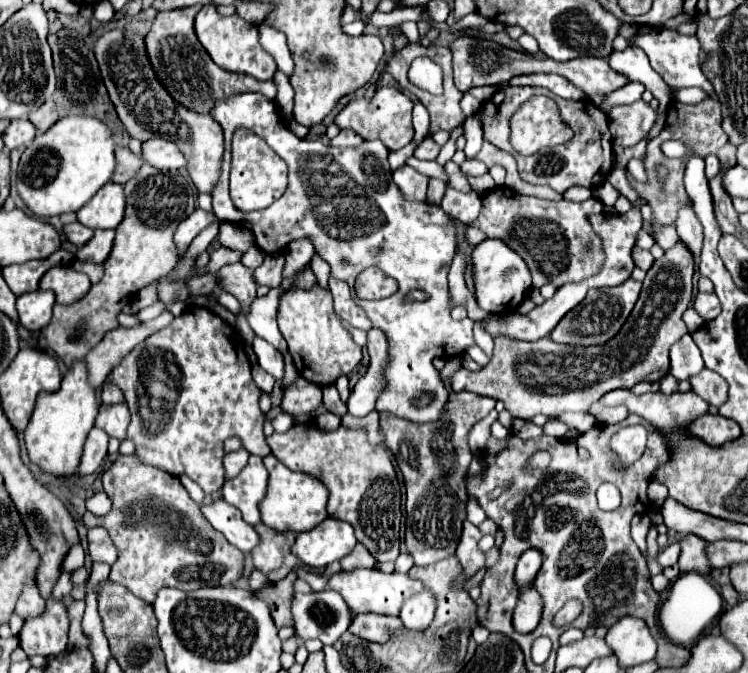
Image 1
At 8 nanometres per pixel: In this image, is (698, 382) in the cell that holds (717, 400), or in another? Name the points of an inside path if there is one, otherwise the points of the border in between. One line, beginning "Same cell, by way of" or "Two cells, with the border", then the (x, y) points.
Same cell, by way of (705, 394)

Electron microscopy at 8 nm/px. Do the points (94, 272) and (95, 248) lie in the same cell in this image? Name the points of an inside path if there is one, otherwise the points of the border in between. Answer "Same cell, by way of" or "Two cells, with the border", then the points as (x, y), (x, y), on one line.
Two cells, with the border (76, 259), (83, 262), (104, 264)

